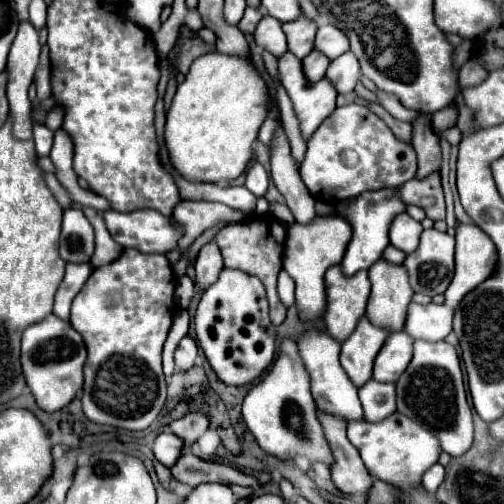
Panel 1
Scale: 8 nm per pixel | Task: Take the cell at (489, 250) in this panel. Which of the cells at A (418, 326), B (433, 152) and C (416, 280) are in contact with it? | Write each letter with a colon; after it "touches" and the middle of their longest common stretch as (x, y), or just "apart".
A: touches (449, 307)
B: apart
C: touches (454, 265)

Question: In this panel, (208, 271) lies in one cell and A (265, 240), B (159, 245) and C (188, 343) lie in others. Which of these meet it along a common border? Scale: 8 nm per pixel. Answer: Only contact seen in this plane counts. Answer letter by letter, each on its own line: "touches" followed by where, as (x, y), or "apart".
A: touches (219, 252)
B: apart
C: apart

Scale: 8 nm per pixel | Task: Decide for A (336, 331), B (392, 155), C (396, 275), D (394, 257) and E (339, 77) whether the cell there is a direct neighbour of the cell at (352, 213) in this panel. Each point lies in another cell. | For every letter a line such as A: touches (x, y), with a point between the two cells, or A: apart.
A: touches (352, 274)
B: touches (368, 190)
C: touches (374, 264)
D: touches (385, 249)
E: apart

